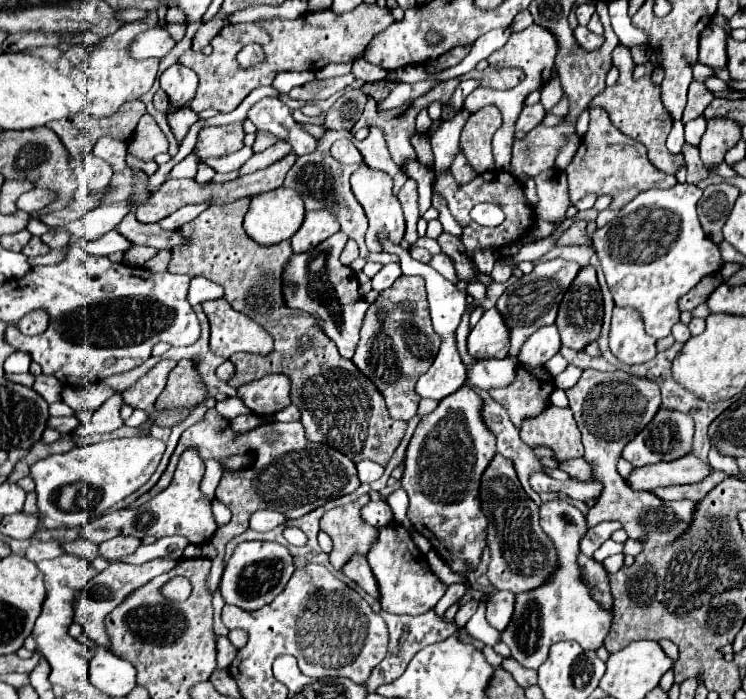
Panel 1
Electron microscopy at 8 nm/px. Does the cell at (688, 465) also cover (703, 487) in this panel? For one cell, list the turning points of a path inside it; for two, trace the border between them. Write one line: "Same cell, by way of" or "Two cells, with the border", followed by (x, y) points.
Two cells, with the border (654, 492), (659, 488), (699, 483), (711, 474), (711, 468)

